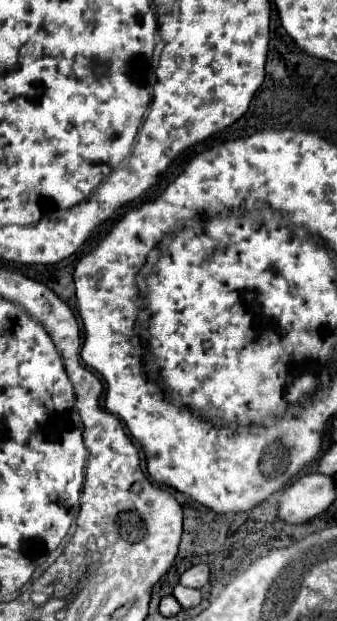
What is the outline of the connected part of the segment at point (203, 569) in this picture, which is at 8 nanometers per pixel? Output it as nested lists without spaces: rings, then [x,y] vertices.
[[[197,564],[181,574],[181,584],[189,588],[203,588],[209,582],[209,566]]]

